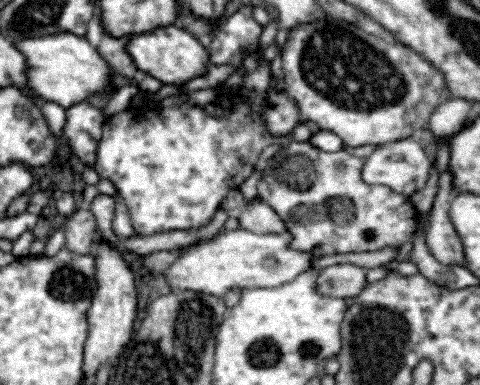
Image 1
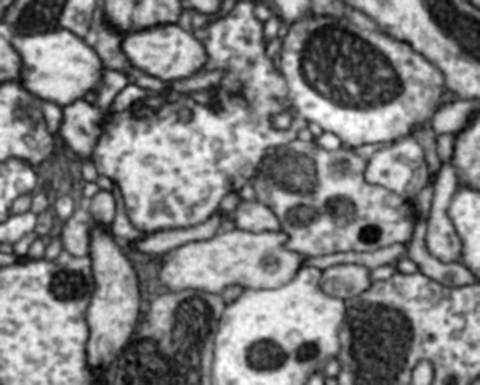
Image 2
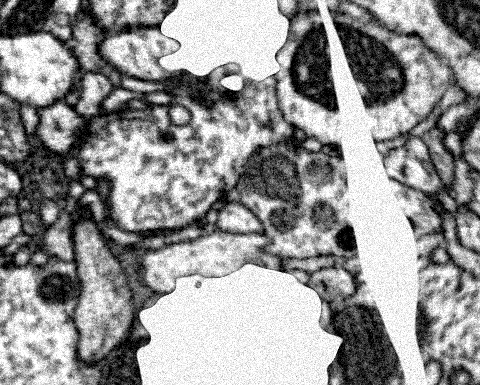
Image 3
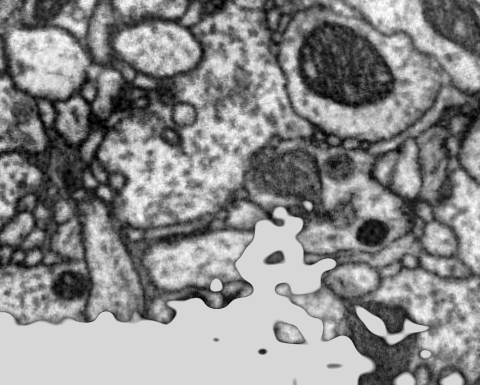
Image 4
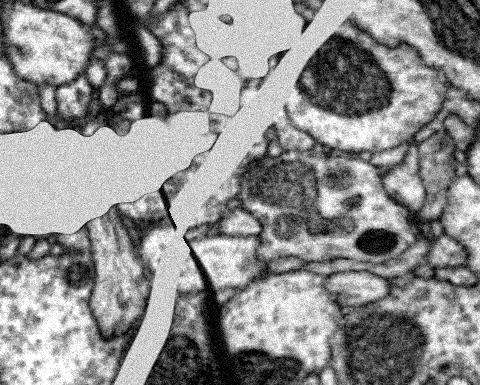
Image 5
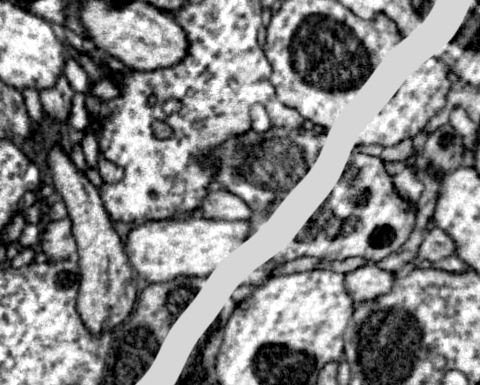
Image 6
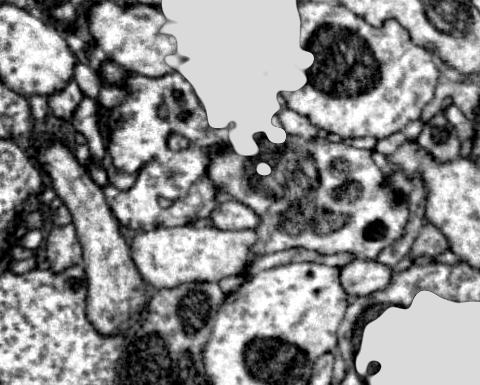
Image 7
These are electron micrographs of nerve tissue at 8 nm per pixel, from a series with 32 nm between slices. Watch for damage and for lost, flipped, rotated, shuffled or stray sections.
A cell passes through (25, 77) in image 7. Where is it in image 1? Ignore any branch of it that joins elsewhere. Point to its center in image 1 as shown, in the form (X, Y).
(63, 70)

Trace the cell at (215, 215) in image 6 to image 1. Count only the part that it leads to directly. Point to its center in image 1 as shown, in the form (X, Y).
(257, 217)

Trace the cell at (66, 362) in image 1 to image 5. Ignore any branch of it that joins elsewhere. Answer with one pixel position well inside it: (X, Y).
(40, 340)

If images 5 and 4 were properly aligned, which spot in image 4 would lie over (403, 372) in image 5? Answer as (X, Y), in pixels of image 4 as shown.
(398, 362)

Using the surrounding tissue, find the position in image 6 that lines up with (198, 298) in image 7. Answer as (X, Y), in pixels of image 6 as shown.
(188, 290)

